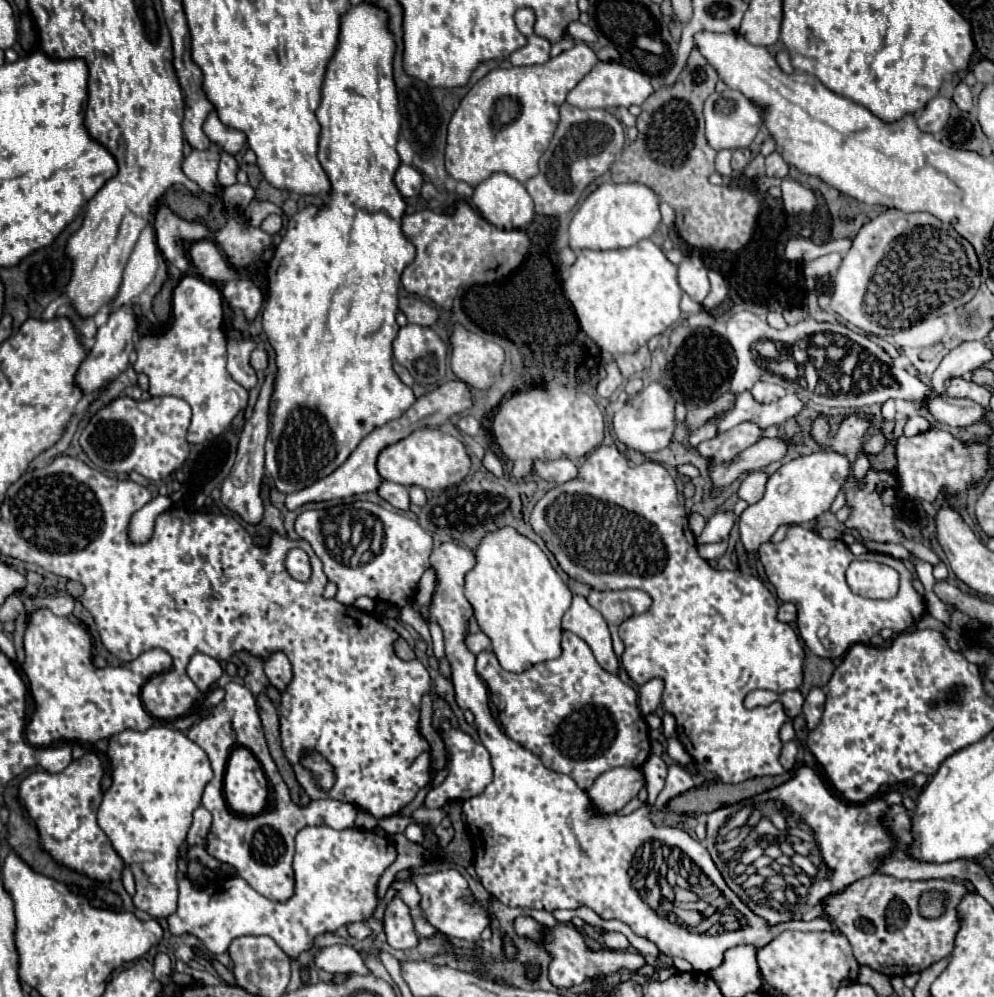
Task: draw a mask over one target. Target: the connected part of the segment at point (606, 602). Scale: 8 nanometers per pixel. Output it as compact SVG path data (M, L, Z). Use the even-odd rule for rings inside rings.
M630 589L630 591L590 591L588 595L588 603L598 609L612 633L612 645L614 645L614 653L620 657L624 651L624 643L618 637L618 627L622 621L626 621L630 615L638 615L644 613L652 599L638 589Z

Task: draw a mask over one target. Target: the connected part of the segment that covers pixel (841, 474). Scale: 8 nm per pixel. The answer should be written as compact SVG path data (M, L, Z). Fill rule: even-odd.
M828 451L810 453L782 465L776 473L768 477L764 497L758 503L750 505L738 519L740 539L746 551L756 553L756 549L762 543L766 543L780 525L802 525L826 513L834 497L842 489L848 473L850 473L848 459L840 453L828 453Z

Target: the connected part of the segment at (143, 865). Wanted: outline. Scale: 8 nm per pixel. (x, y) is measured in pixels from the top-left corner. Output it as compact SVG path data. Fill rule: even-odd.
M150 727L146 731L126 729L110 737L108 757L112 763L112 787L104 793L104 801L98 809L98 825L110 837L112 847L124 859L126 867L134 873L136 895L134 905L146 911L154 919L166 919L176 909L178 885L176 885L176 859L186 833L192 825L192 813L202 803L202 789L212 779L212 769L206 753L194 745L184 733L172 727Z

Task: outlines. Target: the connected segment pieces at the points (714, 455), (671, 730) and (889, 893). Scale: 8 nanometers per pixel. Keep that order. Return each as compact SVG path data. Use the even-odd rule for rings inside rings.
M742 423L722 435L716 435L710 441L704 441L698 445L700 455L710 463L722 463L736 457L746 447L754 445L762 437L762 429L754 423Z
M665 713L662 717L662 732L666 739L676 735L676 720L670 713Z
M874 873L854 881L842 889L842 893L824 897L822 907L826 917L850 941L854 957L860 965L868 965L870 969L888 977L906 977L924 971L932 963L952 953L960 921L958 901L962 901L966 893L970 893L966 885L948 879L902 881L890 875ZM930 889L940 889L946 893L946 913L940 919L924 919L918 911L920 893Z

